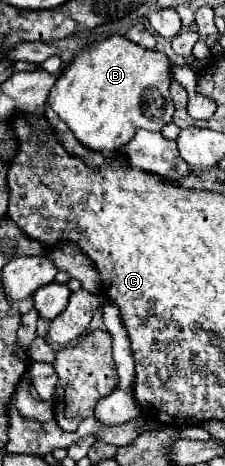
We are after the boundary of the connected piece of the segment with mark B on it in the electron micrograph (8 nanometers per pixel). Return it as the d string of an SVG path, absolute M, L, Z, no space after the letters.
M113 34L77 50L53 84L49 104L81 144L99 152L117 152L123 144L133 140L139 128L159 132L171 122L171 78L171 60L167 54L147 50Z

